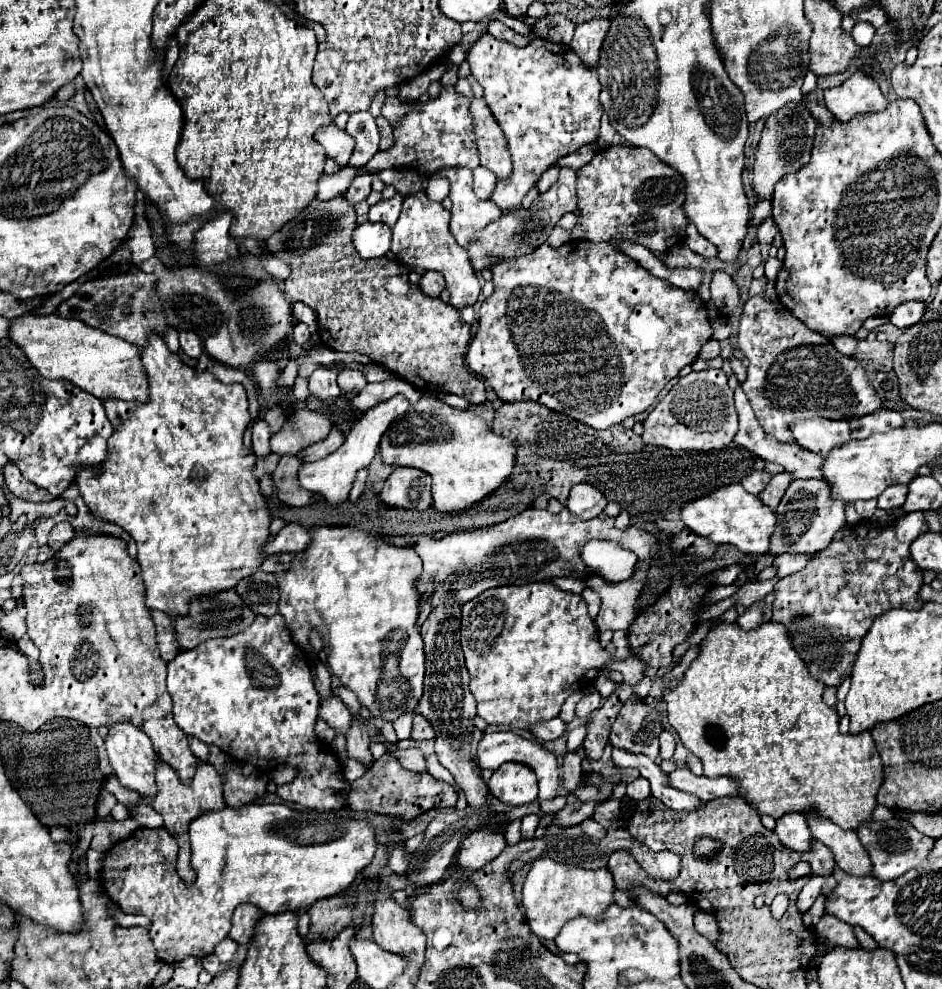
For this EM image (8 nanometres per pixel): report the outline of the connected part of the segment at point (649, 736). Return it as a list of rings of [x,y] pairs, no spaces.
[[[632,695],[610,727],[610,745],[632,753],[644,753],[650,759],[658,757],[658,735],[662,733],[660,711],[650,701]]]

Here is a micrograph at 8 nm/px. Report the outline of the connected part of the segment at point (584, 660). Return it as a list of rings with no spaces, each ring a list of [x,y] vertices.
[[[550,581],[530,585],[502,585],[486,589],[462,607],[462,649],[470,673],[470,691],[478,703],[478,717],[490,725],[508,725],[530,731],[536,723],[550,721],[560,713],[562,703],[574,693],[592,685],[598,673],[611,661],[623,660],[632,654],[627,632],[614,631],[614,655],[602,649],[598,629],[588,615],[586,601],[580,595],[558,589]]]

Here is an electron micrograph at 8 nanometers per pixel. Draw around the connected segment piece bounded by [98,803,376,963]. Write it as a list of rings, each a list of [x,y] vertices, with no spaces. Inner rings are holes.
[[[250,803],[202,813],[198,819],[190,821],[188,835],[192,847],[190,867],[196,871],[194,883],[184,883],[176,873],[178,845],[164,827],[140,827],[128,839],[112,845],[98,873],[104,891],[124,913],[146,915],[152,921],[148,935],[164,963],[182,963],[186,957],[202,959],[210,955],[216,943],[228,935],[232,925],[230,917],[240,903],[256,905],[264,913],[306,911],[314,901],[344,891],[354,881],[356,873],[372,861],[376,851],[370,823],[334,813],[294,811],[284,803]]]

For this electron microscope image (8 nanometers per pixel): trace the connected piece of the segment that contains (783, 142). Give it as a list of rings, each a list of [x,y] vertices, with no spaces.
[[[794,103],[786,105],[774,115],[766,119],[760,143],[756,147],[756,163],[754,163],[754,193],[758,199],[772,197],[774,185],[782,179],[782,175],[794,173],[800,167],[804,167],[810,159],[810,149],[812,149],[812,139],[814,139],[814,117],[806,109],[804,103]]]

